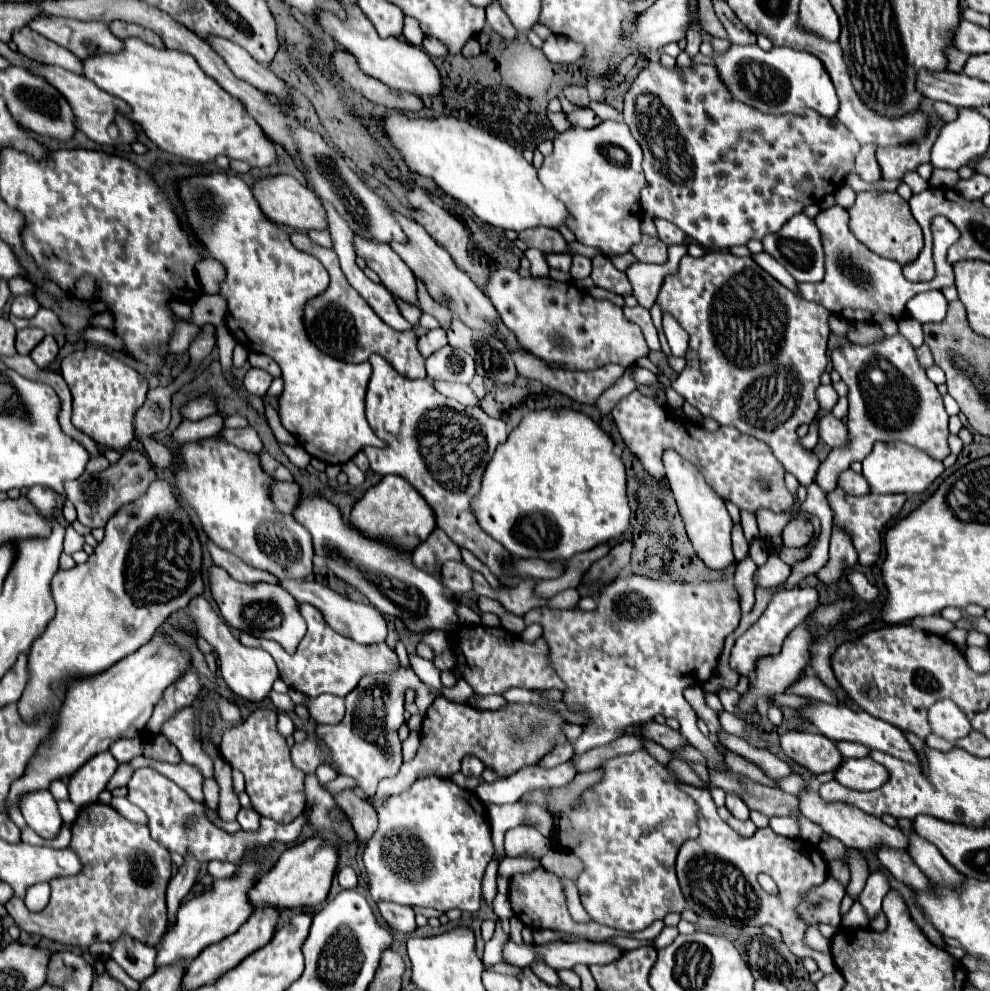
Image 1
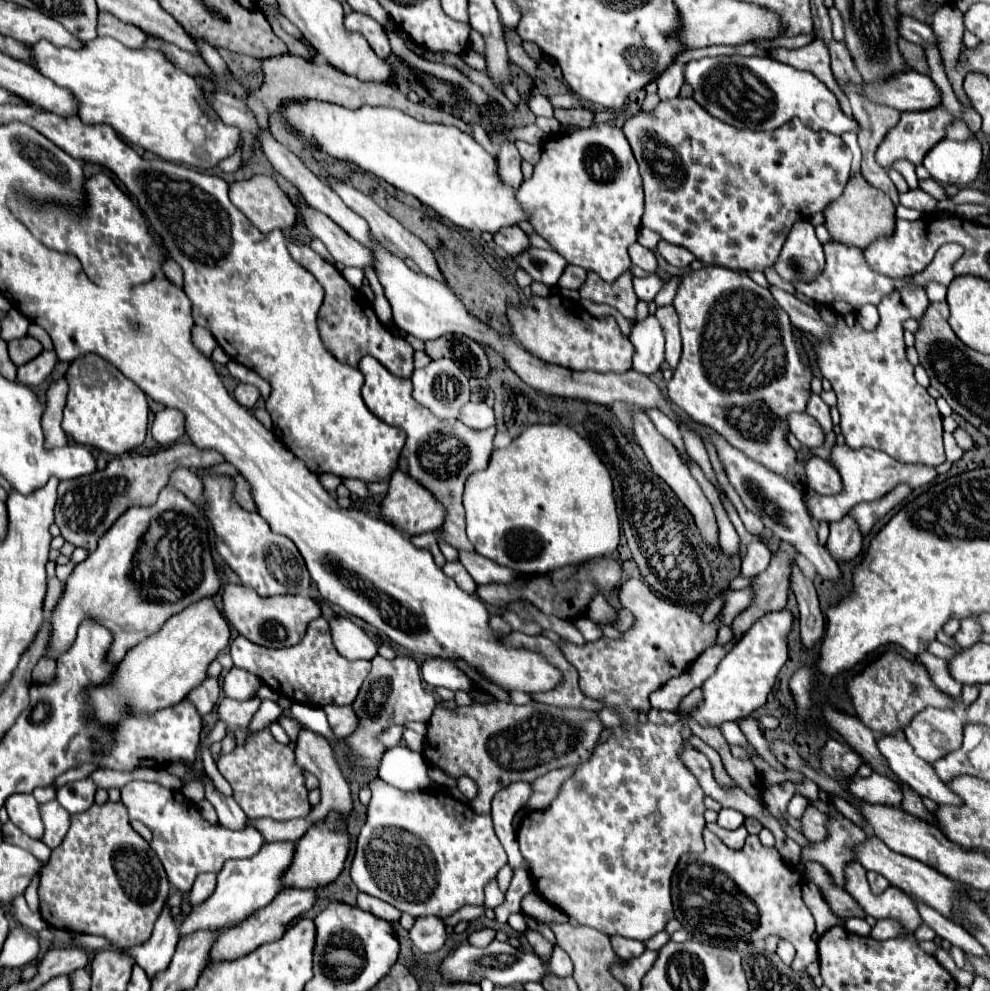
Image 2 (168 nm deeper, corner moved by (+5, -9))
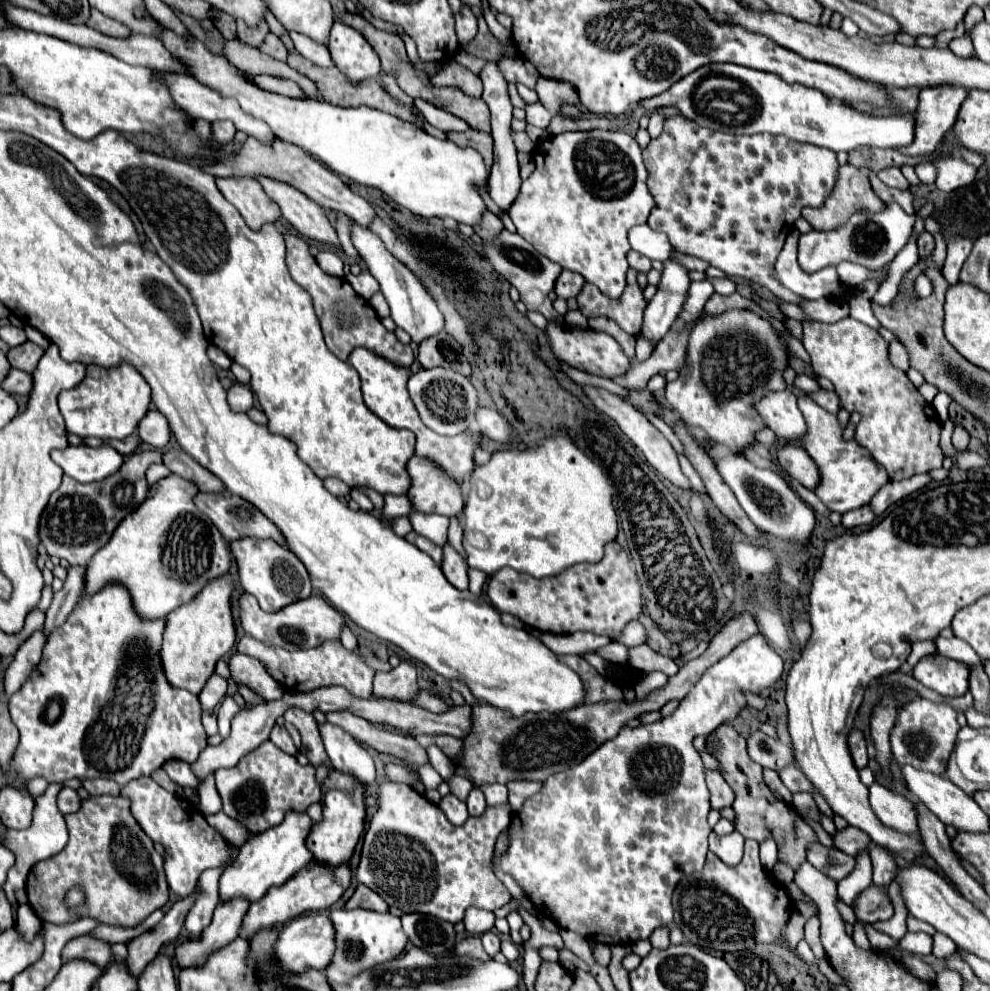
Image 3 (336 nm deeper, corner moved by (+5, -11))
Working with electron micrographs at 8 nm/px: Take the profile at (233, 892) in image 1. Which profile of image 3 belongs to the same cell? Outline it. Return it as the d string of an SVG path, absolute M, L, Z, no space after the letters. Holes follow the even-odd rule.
M288 813L284 823L270 827L256 835L256 839L244 843L236 861L220 877L220 903L232 899L246 899L250 903L260 901L272 887L282 887L290 877L304 869L312 861L312 853L306 849L306 837L312 821L306 813Z

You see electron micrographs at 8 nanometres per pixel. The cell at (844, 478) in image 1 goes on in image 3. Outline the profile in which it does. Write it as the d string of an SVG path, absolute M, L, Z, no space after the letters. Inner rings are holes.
M798 445L780 447L778 449L778 463L790 477L800 481L806 489L814 491L822 481L814 459L804 451L804 447L798 447Z

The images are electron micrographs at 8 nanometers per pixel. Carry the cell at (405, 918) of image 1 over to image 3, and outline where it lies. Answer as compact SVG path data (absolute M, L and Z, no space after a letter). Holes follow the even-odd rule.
M358 885L354 895L350 897L350 901L346 903L346 909L356 909L356 907L372 909L372 911L378 911L378 913L388 913L388 905L372 889L368 889L364 885Z

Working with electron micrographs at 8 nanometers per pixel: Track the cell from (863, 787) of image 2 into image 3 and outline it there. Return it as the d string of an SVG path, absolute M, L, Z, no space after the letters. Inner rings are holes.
M874 783L870 787L870 805L872 805L876 817L882 823L886 823L888 827L900 829L902 833L918 833L916 809L902 795L896 795L896 793L888 791L886 787Z

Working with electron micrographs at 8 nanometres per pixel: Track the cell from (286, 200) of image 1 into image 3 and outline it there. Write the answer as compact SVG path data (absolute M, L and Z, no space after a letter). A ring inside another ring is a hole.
M252 177L216 179L220 193L238 209L246 225L258 231L266 223L276 223L282 217L280 207L264 193L260 183Z

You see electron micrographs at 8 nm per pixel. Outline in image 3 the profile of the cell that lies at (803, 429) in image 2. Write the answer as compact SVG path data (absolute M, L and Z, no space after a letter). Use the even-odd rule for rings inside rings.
M774 391L764 395L756 403L764 423L782 439L782 441L800 441L808 431L808 425L796 405L792 391Z

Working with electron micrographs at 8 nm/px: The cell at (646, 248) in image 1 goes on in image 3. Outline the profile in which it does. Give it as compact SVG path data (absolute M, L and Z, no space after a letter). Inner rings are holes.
M636 251L628 253L628 263L630 263L630 267L634 267L636 271L642 271L642 273L648 273L652 269L652 261Z

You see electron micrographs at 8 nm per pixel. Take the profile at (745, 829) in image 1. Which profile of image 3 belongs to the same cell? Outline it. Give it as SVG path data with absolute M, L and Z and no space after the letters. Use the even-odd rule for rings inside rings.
M714 831L710 833L710 851L716 853L728 865L740 863L742 847L744 847L744 837L738 831L732 831L730 835L722 835L722 837L716 835Z

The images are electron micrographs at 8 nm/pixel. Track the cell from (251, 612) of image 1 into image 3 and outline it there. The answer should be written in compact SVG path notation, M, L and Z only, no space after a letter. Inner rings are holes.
M242 593L240 601L240 623L242 629L252 637L258 639L266 645L274 645L274 647L282 647L286 651L296 651L296 649L310 649L322 643L322 639L338 639L340 629L346 625L344 617L340 615L340 611L336 611L324 597L308 597L296 603L290 603L288 607L282 607L280 611L274 613L266 613L260 609L260 605L256 603L254 595ZM294 637L300 637L300 641L296 641Z

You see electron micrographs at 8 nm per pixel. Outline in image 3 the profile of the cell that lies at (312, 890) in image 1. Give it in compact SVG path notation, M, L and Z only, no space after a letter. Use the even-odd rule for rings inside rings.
M330 771L322 785L322 819L312 825L310 835L306 839L306 847L314 855L314 859L322 865L342 865L350 861L358 837L364 829L366 805L364 805L364 785L348 775L340 775L340 771Z

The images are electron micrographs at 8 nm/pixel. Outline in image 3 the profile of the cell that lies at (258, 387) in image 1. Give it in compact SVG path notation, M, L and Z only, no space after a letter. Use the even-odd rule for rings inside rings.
M234 383L228 391L228 405L232 407L232 411L242 411L246 413L254 403L254 395L252 389L248 385L242 383Z

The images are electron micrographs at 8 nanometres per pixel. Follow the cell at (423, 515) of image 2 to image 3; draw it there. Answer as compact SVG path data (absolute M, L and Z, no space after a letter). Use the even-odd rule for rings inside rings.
M414 455L406 469L412 481L406 497L414 511L438 513L450 519L462 513L464 497L460 485L448 479L432 461Z

